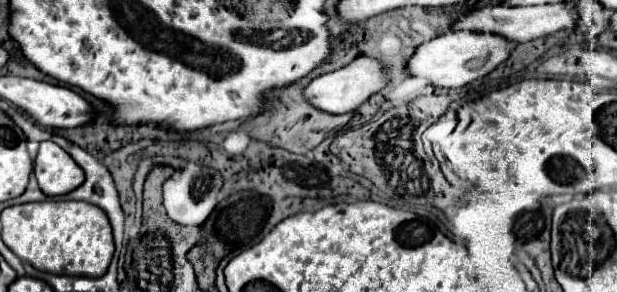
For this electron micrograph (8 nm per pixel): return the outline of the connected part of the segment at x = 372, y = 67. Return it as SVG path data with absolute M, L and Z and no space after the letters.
M358 57L350 65L338 69L338 71L330 71L330 73L314 77L304 87L302 97L310 105L314 105L316 109L322 109L326 113L346 113L346 111L358 109L366 99L370 99L370 95L378 93L384 85L386 85L386 75L384 75L382 63L376 59L370 59L370 57Z

